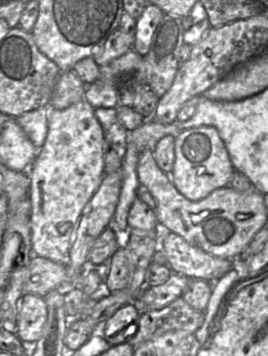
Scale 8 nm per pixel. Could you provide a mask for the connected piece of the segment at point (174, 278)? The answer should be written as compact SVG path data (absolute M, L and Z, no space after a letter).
M172 273L165 283L147 287L142 296L134 303L146 310L162 309L181 297L191 280L197 279L190 279L184 275Z

